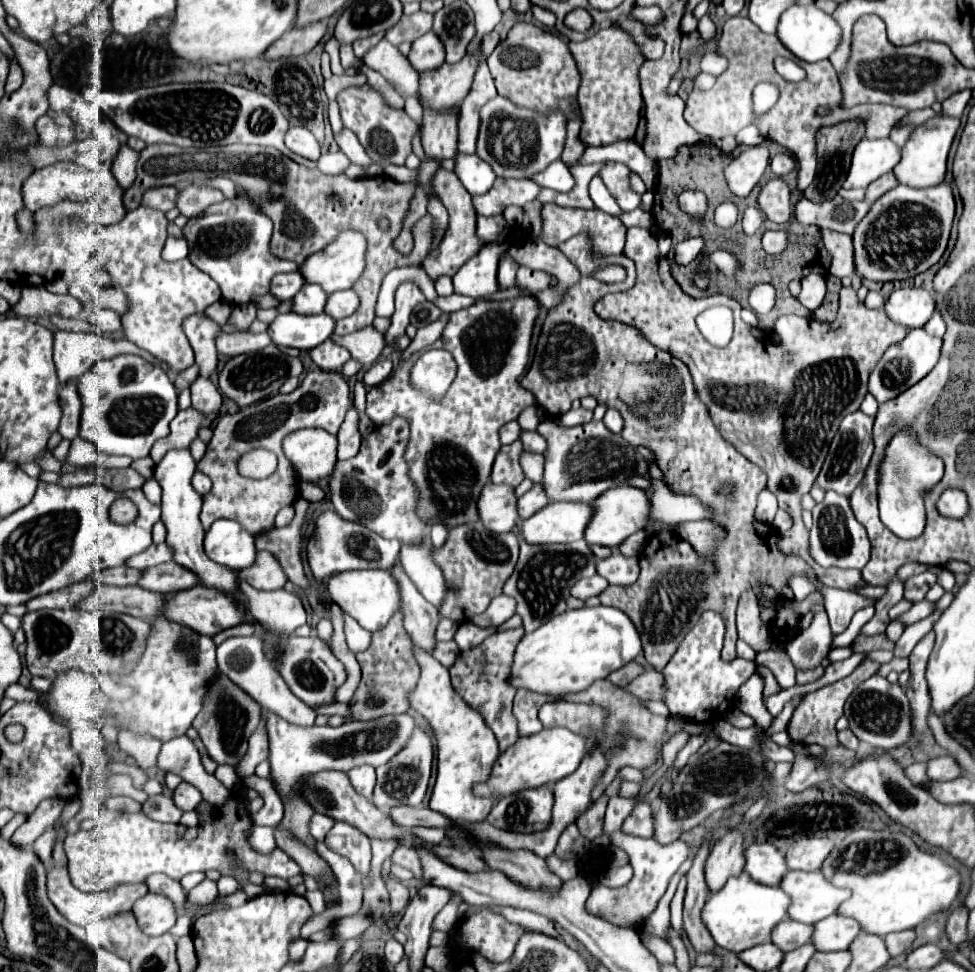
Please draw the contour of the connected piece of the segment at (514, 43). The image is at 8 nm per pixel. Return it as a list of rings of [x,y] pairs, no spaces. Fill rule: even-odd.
[[[517,22],[507,38],[493,50],[487,58],[491,66],[491,76],[495,80],[497,92],[501,96],[511,98],[519,106],[527,106],[539,112],[547,112],[559,104],[567,112],[567,144],[563,150],[563,162],[573,168],[579,164],[583,156],[583,142],[581,142],[581,112],[577,110],[577,88],[579,88],[579,70],[575,58],[567,48],[567,38],[549,34],[543,28]]]

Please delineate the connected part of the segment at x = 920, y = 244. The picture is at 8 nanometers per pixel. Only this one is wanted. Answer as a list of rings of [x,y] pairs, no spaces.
[[[947,182],[931,188],[897,186],[881,196],[853,234],[855,270],[867,280],[913,278],[937,264],[947,248],[955,218],[955,198]]]

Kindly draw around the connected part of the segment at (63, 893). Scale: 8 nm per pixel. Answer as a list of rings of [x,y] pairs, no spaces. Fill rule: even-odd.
[[[53,862],[47,868],[47,896],[55,904],[55,908],[73,924],[85,924],[95,918],[107,918],[119,910],[131,910],[133,904],[147,892],[149,888],[145,884],[123,884],[123,886],[115,886],[113,890],[103,890],[103,892],[81,892],[71,884],[69,872],[65,866],[59,866]]]

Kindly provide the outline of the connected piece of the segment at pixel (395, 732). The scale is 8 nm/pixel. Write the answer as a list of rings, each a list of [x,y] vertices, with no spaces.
[[[261,708],[261,718],[269,730],[269,762],[271,762],[271,778],[275,790],[281,798],[291,798],[293,784],[305,772],[321,772],[321,770],[341,770],[347,772],[361,764],[381,766],[389,762],[405,744],[405,738],[411,736],[415,720],[411,714],[399,716],[381,716],[379,720],[369,722],[345,722],[337,728],[333,726],[297,726],[287,724],[281,716],[267,712]]]

